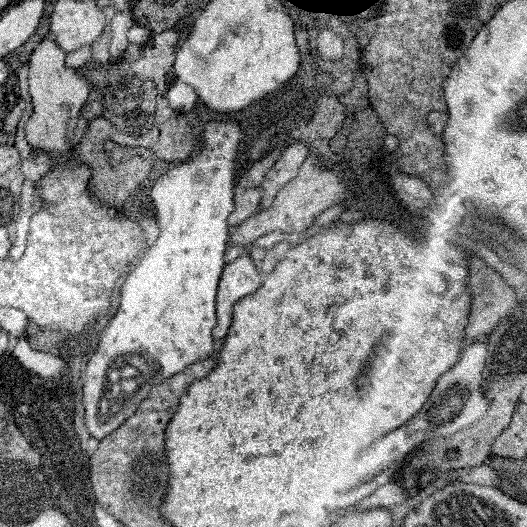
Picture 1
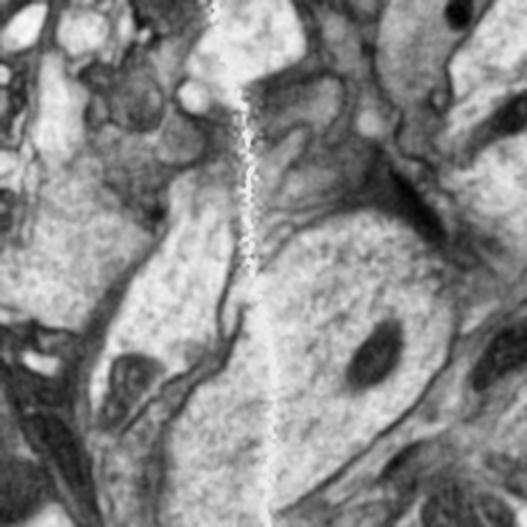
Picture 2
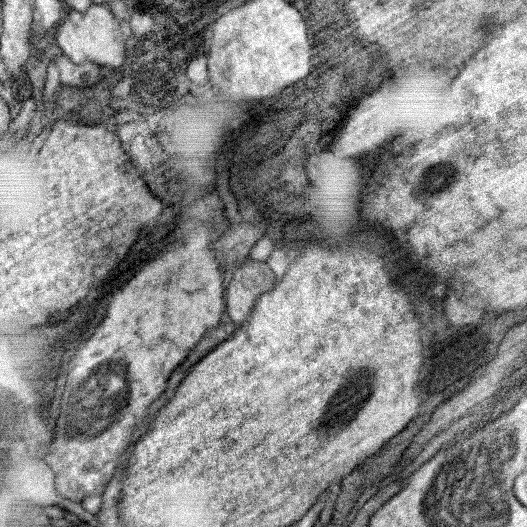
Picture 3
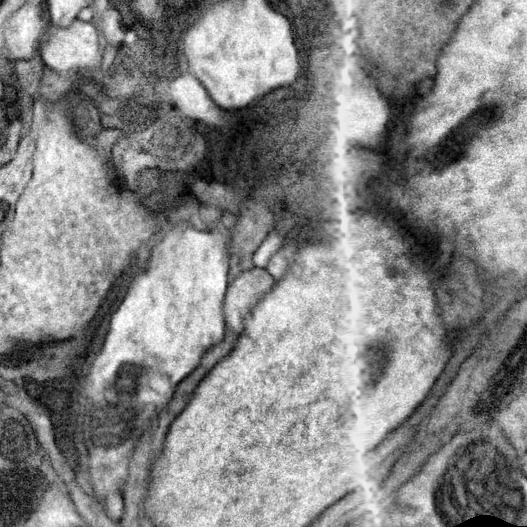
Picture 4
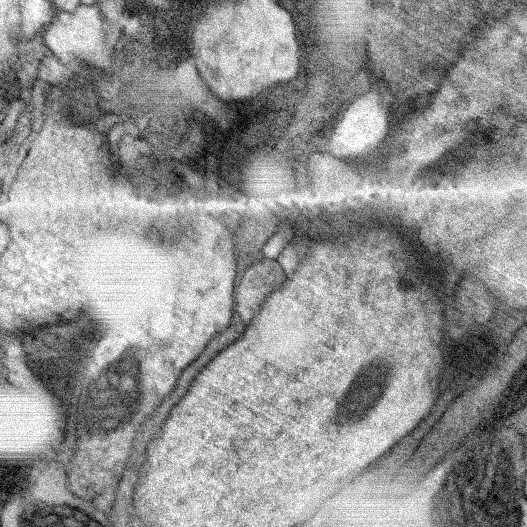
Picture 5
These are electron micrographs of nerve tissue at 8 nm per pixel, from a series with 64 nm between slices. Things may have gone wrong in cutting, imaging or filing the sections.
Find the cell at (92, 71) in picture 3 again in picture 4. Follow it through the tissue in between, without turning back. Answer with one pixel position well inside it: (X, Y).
(60, 85)

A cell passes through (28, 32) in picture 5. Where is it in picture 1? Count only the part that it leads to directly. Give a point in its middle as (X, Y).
(17, 25)

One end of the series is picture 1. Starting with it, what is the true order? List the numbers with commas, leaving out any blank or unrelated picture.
1, 2, 4, 5, 3

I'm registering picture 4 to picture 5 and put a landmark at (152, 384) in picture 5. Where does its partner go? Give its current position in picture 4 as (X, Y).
(149, 399)

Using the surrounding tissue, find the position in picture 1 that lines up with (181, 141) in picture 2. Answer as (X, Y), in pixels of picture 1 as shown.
(176, 138)

